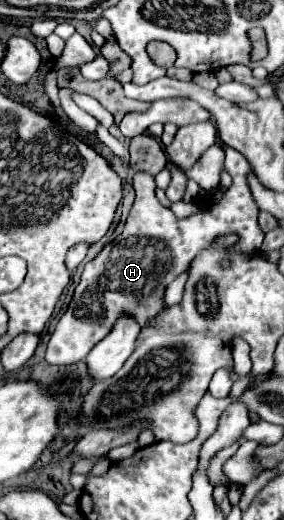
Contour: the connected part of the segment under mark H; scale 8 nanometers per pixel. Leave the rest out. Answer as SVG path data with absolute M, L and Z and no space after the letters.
M226 148L228 174L232 176L232 186L228 192L212 206L190 218L176 218L172 210L164 208L156 198L156 184L153 176L138 172L132 178L136 190L136 202L126 218L124 230L102 252L84 266L80 284L74 290L72 302L66 314L58 320L56 330L48 340L46 362L58 366L70 366L86 358L86 354L98 344L114 326L118 316L130 314L140 326L146 326L150 318L156 318L164 310L164 292L166 286L188 270L190 262L202 252L208 250L216 236L238 234L236 250L238 252L258 252L264 240L262 230L258 228L258 206L250 194L246 182L252 172L248 160L234 148Z

